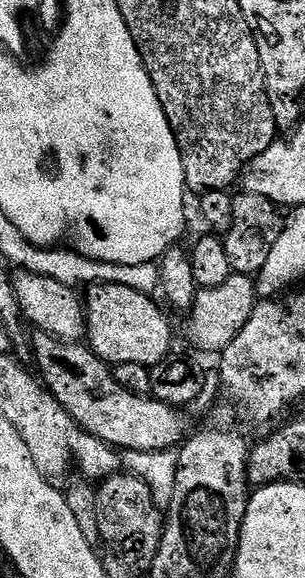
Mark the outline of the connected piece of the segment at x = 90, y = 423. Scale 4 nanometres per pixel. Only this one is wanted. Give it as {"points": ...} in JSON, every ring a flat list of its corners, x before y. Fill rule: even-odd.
{"points":[[40,332,30,340,34,362,39,363,38,376,86,433,101,439,116,451,147,453,174,450,184,440,188,429,179,414,182,412,176,406,157,401,150,395,142,397,133,395,133,391,125,391,125,387,117,383,112,366,86,344,62,341]]}

